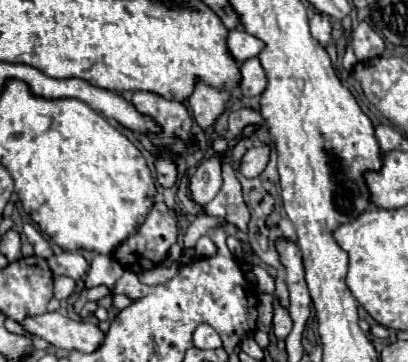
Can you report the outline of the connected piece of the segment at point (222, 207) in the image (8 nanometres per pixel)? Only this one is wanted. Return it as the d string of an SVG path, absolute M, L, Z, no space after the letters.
M226 156L224 164L222 164L222 178L224 178L224 184L216 198L212 202L208 202L206 206L206 214L212 214L212 216L220 216L224 218L226 222L234 224L240 232L248 232L248 206L242 198L242 186L232 170L232 164L230 164L230 156Z

